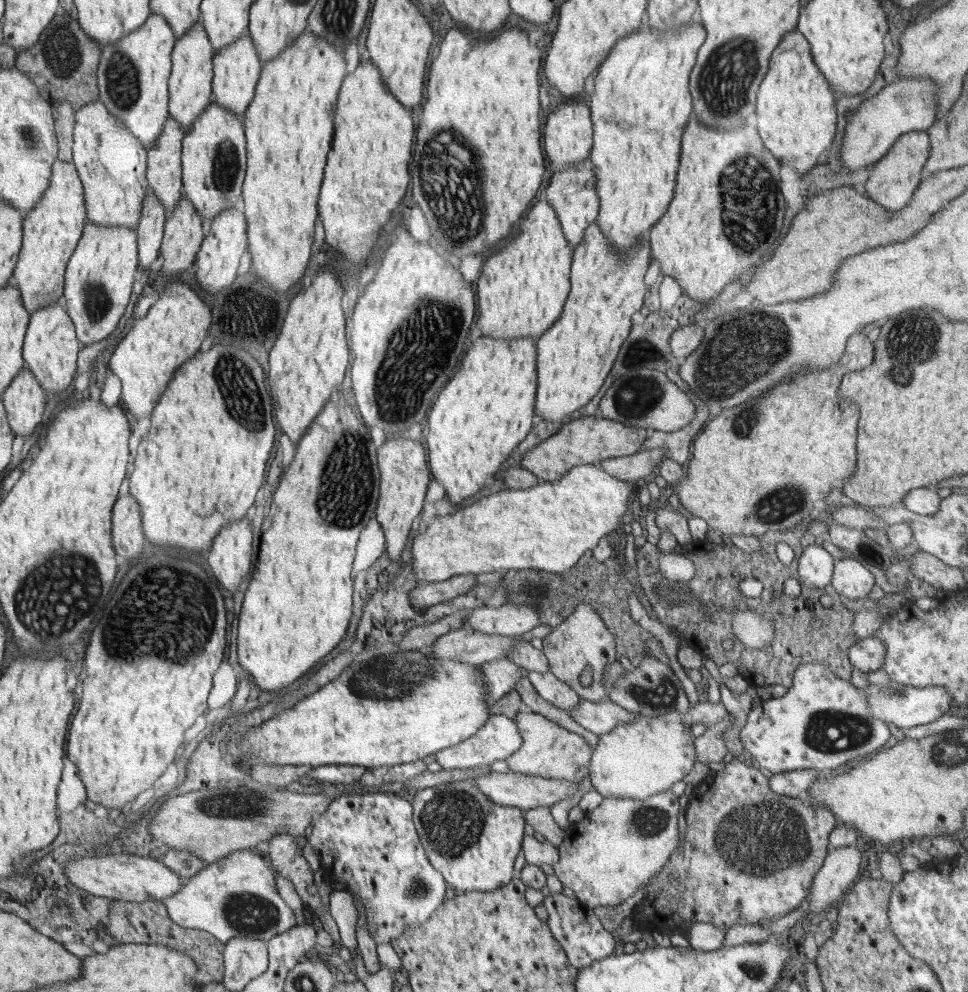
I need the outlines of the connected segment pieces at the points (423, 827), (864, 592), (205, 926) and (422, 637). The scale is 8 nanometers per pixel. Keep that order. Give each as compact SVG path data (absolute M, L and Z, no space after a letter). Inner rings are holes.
M472 780L444 783L426 790L417 791L414 797L414 821L419 831L419 840L427 851L427 856L458 892L495 891L510 883L516 856L523 848L524 818L516 807L499 805L490 800Z
M851 557L835 561L831 585L842 598L863 600L876 586L872 572Z
M250 850L235 851L206 865L198 874L184 881L183 887L176 894L161 902L176 924L184 925L184 928L198 928L212 933L216 940L226 944L237 937L251 937L252 940L268 942L274 936L297 927L292 908L286 905L276 890L276 875L277 872L266 858L255 855Z
M466 612L450 614L436 622L407 630L408 634L400 641L399 648L405 651L424 651L434 644L437 638L444 636L447 632L464 627L465 615Z

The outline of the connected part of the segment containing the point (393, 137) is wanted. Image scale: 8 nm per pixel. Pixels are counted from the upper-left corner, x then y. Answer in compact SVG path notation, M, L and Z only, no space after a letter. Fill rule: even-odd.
M367 57L360 59L358 67L344 79L343 90L340 91L334 116L334 142L327 154L324 182L319 192L320 220L326 230L326 242L354 266L370 256L378 240L376 236L406 194L410 182L408 162L412 156L412 142L414 122L410 111L404 110L402 102L387 87L384 76L373 62Z

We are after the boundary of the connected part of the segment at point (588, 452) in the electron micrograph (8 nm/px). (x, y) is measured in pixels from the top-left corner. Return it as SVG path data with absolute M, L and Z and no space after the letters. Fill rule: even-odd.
M584 416L564 422L561 429L536 449L526 452L520 468L538 476L542 482L560 480L563 474L579 465L600 464L604 460L637 454L647 445L645 429L636 429L610 419Z

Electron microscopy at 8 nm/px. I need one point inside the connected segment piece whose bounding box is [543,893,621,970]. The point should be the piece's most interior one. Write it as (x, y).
(582, 936)

